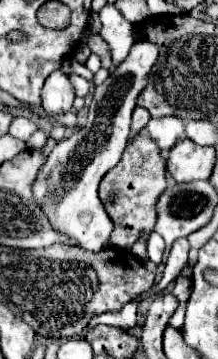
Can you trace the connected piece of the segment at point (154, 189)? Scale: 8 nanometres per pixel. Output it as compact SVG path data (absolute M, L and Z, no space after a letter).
M143 129L127 143L121 161L101 179L99 185L99 197L103 201L103 207L115 223L115 229L111 233L113 247L129 251L133 243L141 237L141 233L153 231L155 199L159 199L165 185L165 159L161 157L161 149L149 137L147 129Z

